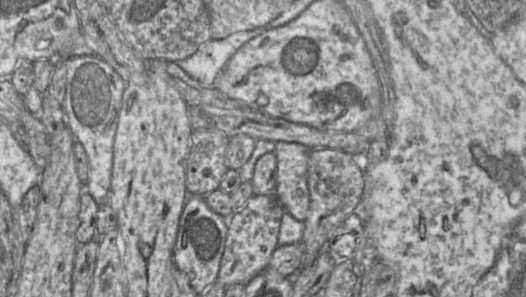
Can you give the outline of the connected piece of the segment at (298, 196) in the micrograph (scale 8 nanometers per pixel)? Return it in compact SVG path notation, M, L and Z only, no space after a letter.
M277 141L274 153L277 158L275 193L284 210L304 222L310 206L307 183L310 149L299 143Z

